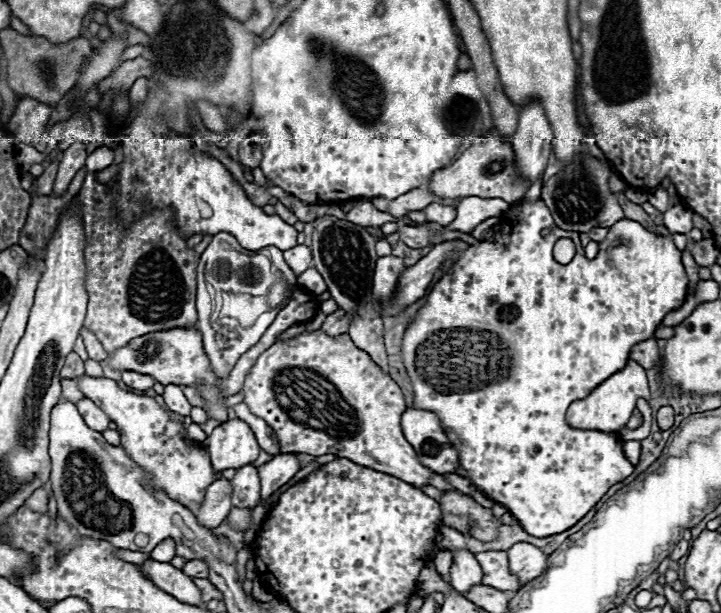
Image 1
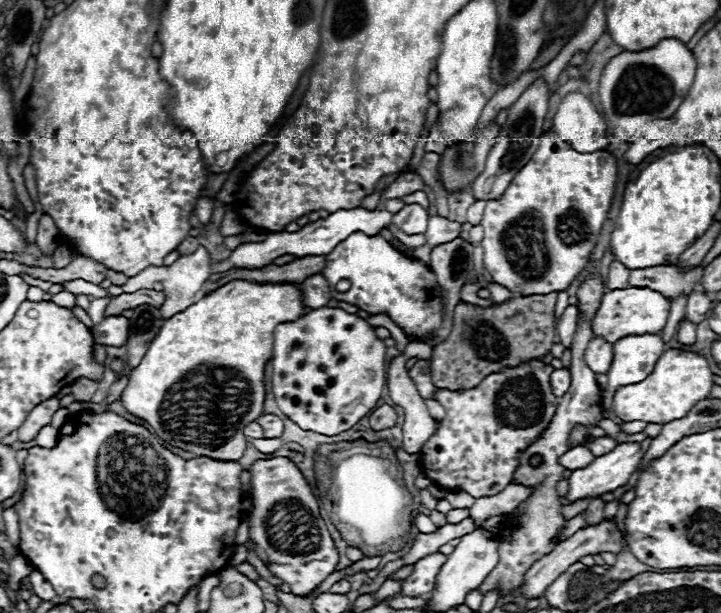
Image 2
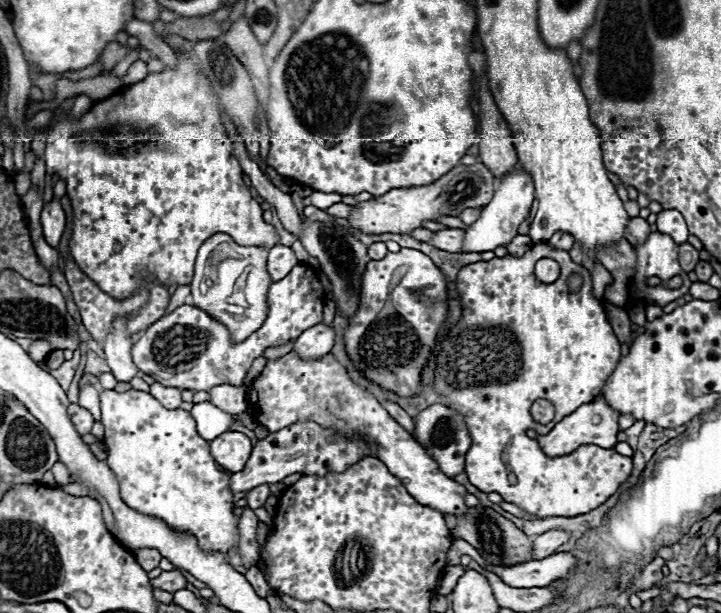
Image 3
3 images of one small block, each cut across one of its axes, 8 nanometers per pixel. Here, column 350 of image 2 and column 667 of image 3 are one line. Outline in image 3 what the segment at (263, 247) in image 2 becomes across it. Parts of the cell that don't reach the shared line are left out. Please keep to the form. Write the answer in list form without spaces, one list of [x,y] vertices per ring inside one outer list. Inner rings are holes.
[[[662,210],[658,214],[656,226],[658,226],[658,232],[664,232],[664,234],[672,236],[676,240],[676,244],[686,242],[686,238],[688,238],[686,222],[684,222],[684,218],[678,210]]]

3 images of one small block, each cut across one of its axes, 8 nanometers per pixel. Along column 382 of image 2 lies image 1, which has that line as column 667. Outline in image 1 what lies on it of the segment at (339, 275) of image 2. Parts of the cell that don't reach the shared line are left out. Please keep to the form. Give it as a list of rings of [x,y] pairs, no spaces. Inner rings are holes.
[[[536,200],[536,202],[526,202],[520,206],[512,206],[506,212],[500,214],[500,228],[496,232],[496,236],[492,240],[482,240],[478,244],[468,246],[466,250],[458,252],[454,258],[454,264],[450,268],[450,272],[446,272],[440,282],[432,288],[432,292],[428,294],[426,304],[418,310],[418,314],[412,318],[412,322],[408,324],[404,338],[402,338],[402,362],[406,366],[406,372],[410,376],[412,382],[412,396],[414,396],[414,408],[420,410],[428,410],[434,412],[440,422],[442,428],[450,440],[450,444],[458,450],[458,458],[460,458],[460,466],[466,470],[466,480],[470,480],[470,486],[474,486],[476,490],[480,490],[486,498],[502,504],[508,508],[508,512],[522,524],[522,528],[536,536],[536,538],[548,538],[554,534],[560,534],[568,528],[572,528],[578,520],[582,520],[598,502],[600,498],[618,482],[622,482],[624,478],[628,478],[634,472],[634,464],[630,464],[624,456],[622,450],[622,438],[616,432],[600,432],[600,430],[580,430],[580,428],[572,428],[566,422],[566,410],[568,406],[578,400],[584,398],[588,392],[592,392],[592,388],[596,388],[598,384],[602,384],[608,376],[616,374],[618,370],[622,370],[628,362],[630,350],[634,344],[652,338],[652,334],[656,332],[656,328],[660,326],[662,318],[680,308],[686,300],[686,290],[688,290],[688,276],[682,264],[682,252],[674,246],[674,242],[670,238],[658,238],[656,234],[648,232],[642,224],[634,222],[634,220],[620,220],[616,222],[608,236],[600,242],[600,252],[596,258],[588,260],[584,254],[584,248],[580,244],[580,238],[576,232],[564,232],[562,228],[554,226],[552,214],[548,210],[548,206],[544,204],[544,200]],[[544,228],[552,228],[550,236],[542,236],[540,232]],[[560,238],[572,238],[576,244],[576,256],[570,264],[558,264],[552,258],[552,248],[556,244],[556,240]],[[616,238],[624,238],[626,244],[616,246],[608,252],[608,246],[616,240]],[[472,386],[480,386],[476,394],[462,394],[462,388],[472,388]],[[452,400],[460,400],[462,406],[458,406],[460,412],[452,412]]]

